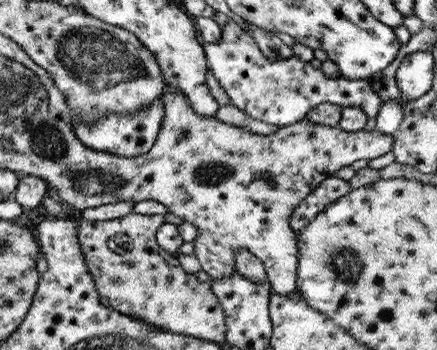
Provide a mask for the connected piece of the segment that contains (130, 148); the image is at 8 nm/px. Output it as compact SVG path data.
M162 95L158 96L152 105L144 111L130 114L108 114L103 118L94 120L91 124L83 124L71 115L71 128L74 137L84 147L94 151L113 153L116 157L136 157L146 153L156 141L160 131L162 116L164 116L164 103Z

